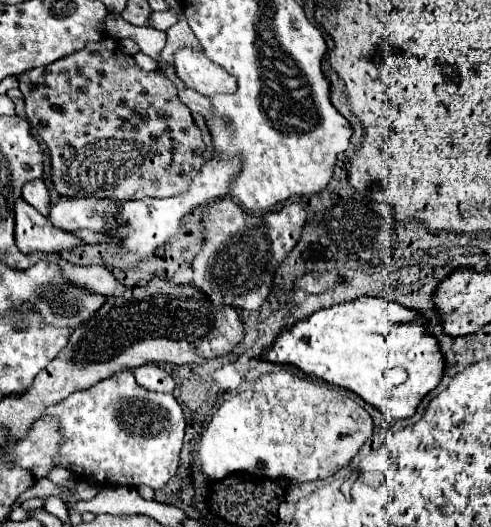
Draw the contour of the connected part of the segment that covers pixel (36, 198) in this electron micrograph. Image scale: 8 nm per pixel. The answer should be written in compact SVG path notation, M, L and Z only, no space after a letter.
M32 181L24 185L22 197L26 203L30 203L34 209L38 209L42 215L50 213L50 191L46 189L44 181Z

